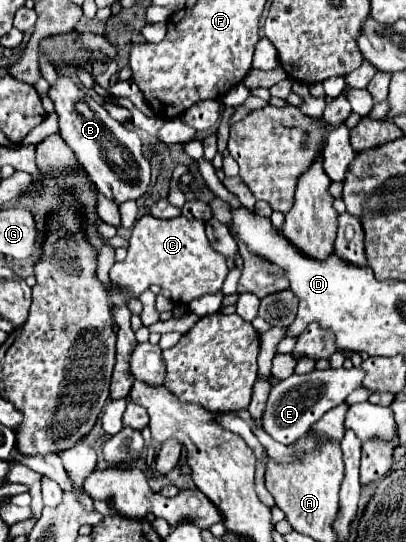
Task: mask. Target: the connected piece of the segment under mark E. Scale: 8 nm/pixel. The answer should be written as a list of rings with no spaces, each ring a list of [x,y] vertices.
[[[313,369],[307,375],[291,375],[289,379],[281,381],[279,385],[269,391],[269,403],[265,405],[265,415],[263,415],[263,429],[269,433],[275,441],[283,445],[291,445],[299,437],[307,433],[307,429],[329,409],[337,407],[339,403],[345,401],[345,397],[361,387],[361,381],[365,377],[363,369],[327,369],[319,371]]]

